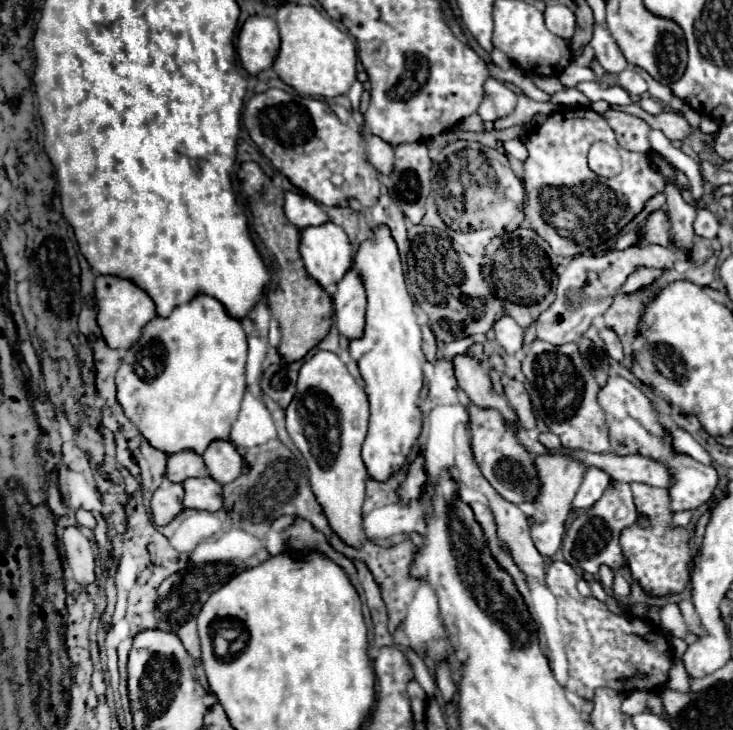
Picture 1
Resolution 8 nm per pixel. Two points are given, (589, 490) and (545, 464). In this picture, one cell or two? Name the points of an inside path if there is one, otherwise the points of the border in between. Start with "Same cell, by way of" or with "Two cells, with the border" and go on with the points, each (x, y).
Two cells, with the border (574, 511), (573, 500), (576, 496), (576, 493), (578, 492), (578, 489), (580, 488), (581, 480), (583, 480), (584, 478), (586, 469)

